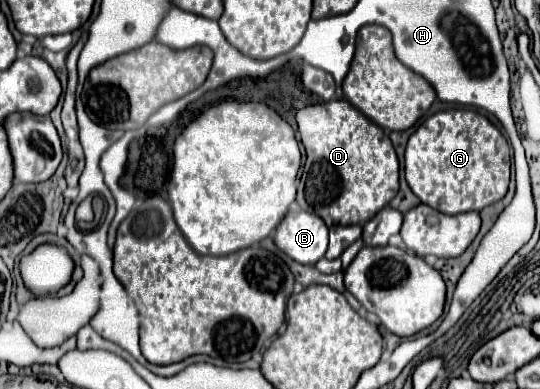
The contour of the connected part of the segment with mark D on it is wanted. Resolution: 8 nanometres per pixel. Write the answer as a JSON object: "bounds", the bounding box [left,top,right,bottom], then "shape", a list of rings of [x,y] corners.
{"bounds":[295,100,399,226],"shape":[[[329,100],[305,106],[295,114],[297,130],[305,146],[307,158],[297,188],[297,202],[303,210],[323,218],[327,226],[333,224],[365,224],[371,220],[399,190],[399,162],[389,136],[381,126],[371,122],[363,112],[355,110],[347,100]]]}

